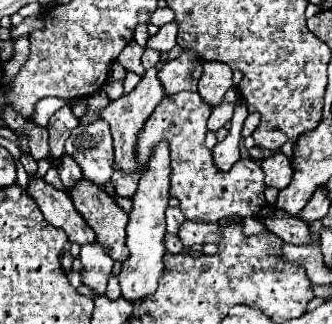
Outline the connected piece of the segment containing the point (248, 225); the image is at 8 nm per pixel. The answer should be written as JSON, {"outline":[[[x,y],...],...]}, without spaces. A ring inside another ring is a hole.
{"outline":[[[244,218],[242,230],[244,230],[244,236],[250,238],[250,236],[254,236],[254,234],[262,234],[262,232],[266,232],[266,226],[264,226],[262,222],[258,222],[256,218]]]}

